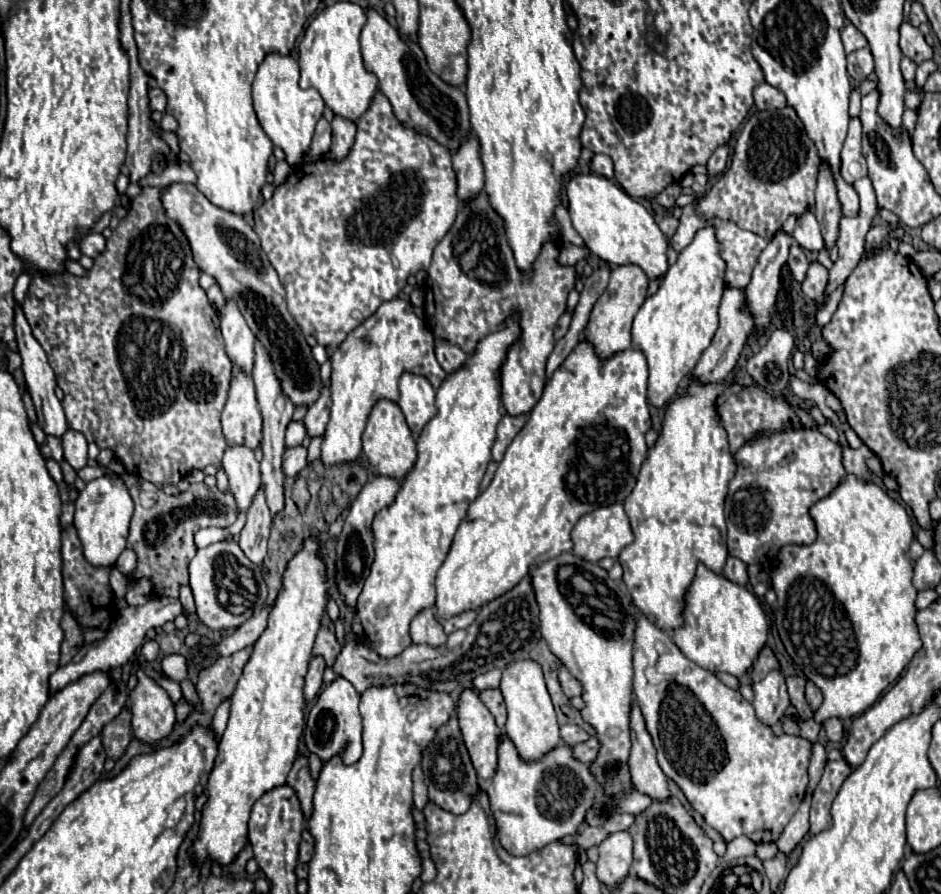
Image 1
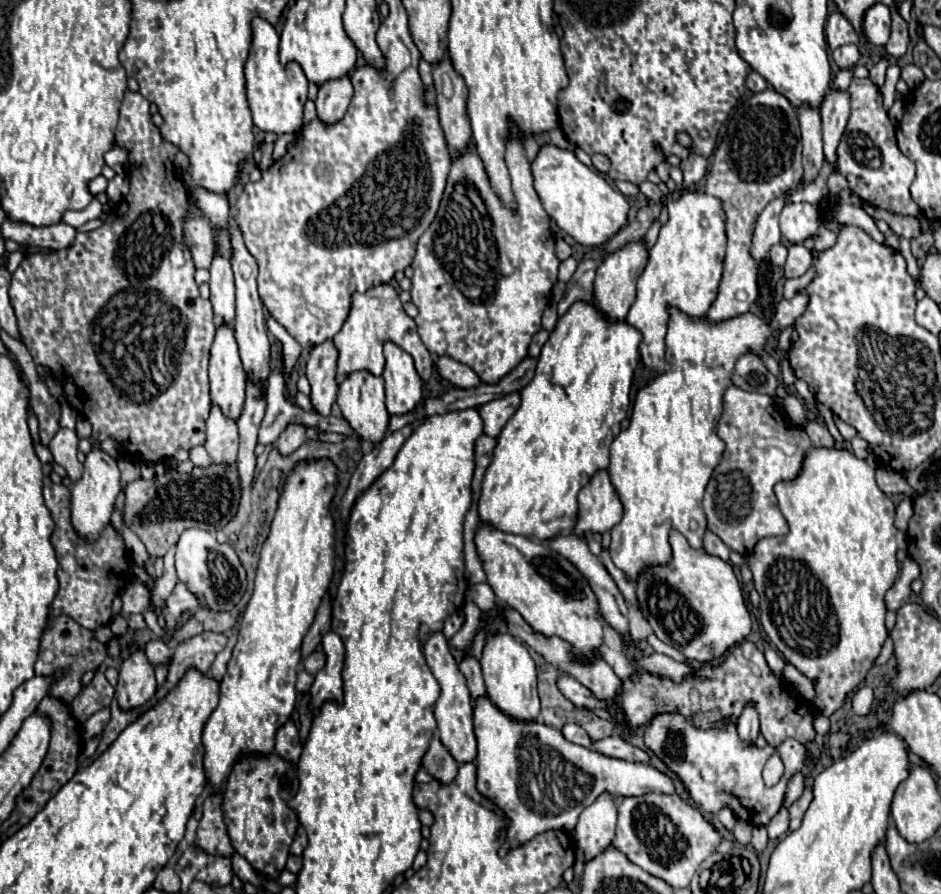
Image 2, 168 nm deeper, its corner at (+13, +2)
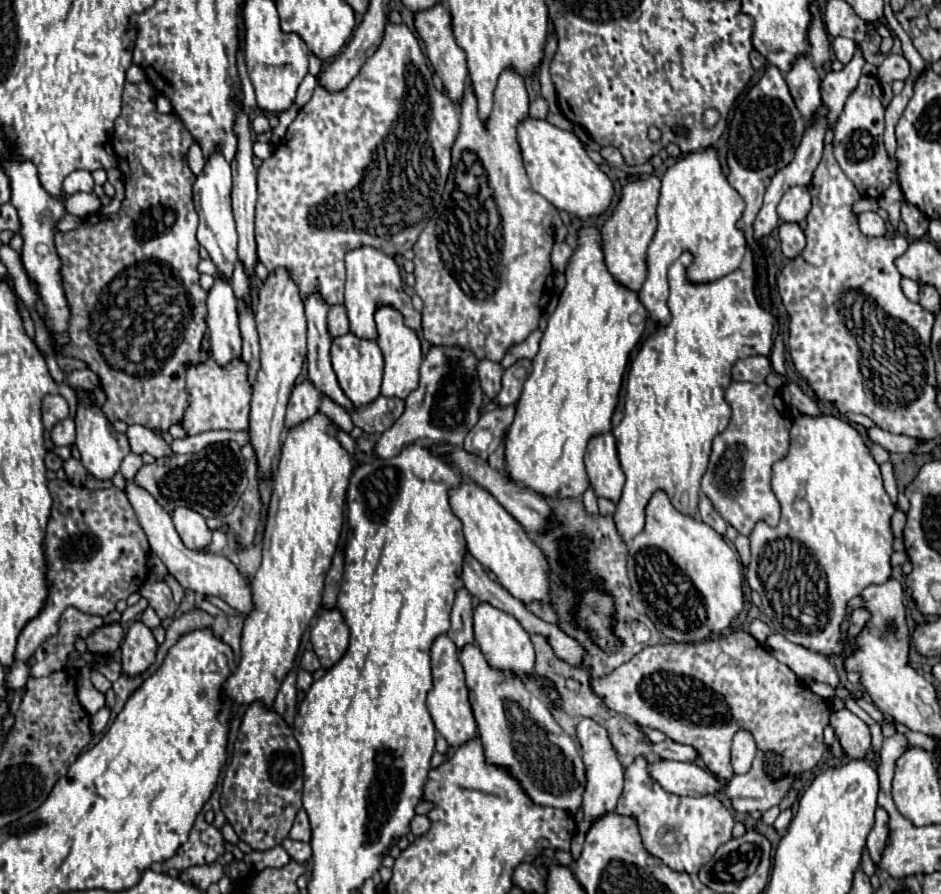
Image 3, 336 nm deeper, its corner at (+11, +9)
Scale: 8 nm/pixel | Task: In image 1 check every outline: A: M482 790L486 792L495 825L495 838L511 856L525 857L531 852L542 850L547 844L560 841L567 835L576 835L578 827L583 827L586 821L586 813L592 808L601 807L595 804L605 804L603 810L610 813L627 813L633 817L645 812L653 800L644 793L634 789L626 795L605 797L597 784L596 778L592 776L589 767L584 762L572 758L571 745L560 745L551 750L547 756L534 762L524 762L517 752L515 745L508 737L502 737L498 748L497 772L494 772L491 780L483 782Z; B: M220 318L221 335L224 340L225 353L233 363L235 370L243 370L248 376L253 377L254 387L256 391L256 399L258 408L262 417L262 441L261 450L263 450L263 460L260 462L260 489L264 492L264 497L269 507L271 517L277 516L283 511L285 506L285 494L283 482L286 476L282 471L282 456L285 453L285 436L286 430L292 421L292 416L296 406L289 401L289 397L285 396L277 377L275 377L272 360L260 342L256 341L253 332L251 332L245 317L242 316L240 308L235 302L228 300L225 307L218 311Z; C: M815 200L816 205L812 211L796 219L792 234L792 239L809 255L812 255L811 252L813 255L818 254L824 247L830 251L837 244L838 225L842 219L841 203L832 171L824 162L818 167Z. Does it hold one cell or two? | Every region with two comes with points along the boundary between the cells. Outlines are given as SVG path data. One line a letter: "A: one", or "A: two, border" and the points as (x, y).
A: one
B: two, border (256, 341), (254, 343), (252, 375)
C: two, border (813, 211), (819, 229), (824, 246)

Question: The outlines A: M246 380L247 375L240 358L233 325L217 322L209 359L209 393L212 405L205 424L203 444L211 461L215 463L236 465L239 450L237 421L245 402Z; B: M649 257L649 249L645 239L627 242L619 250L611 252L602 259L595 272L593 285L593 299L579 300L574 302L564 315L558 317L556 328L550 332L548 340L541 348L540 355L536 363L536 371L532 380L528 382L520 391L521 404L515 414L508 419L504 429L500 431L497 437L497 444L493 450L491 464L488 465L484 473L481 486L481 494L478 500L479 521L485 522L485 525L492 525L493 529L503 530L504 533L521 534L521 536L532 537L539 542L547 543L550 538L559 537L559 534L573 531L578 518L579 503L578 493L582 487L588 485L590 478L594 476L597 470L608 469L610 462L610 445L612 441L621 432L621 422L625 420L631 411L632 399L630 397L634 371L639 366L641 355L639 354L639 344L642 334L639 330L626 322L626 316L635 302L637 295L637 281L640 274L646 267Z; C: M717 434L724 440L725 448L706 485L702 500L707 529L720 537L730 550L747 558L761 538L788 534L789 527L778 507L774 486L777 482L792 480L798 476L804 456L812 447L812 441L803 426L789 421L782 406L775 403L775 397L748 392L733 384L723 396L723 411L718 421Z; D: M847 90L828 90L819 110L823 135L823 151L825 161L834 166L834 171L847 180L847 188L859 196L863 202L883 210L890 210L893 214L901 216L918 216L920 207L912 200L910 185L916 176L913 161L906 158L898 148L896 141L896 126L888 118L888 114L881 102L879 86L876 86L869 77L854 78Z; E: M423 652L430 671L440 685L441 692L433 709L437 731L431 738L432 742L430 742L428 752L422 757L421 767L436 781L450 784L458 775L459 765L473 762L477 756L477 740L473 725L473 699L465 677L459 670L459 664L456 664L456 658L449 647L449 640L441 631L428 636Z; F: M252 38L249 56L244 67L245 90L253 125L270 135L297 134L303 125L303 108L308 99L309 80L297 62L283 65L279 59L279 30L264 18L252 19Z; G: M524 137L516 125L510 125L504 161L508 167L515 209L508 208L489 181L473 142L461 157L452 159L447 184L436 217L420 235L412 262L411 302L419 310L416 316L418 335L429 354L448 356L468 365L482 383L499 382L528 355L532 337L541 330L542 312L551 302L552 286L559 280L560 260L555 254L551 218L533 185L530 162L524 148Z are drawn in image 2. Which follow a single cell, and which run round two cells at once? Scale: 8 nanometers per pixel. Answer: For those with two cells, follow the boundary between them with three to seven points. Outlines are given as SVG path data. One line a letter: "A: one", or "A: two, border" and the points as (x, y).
A: two, border (212, 404), (224, 414), (236, 421)
B: two, border (593, 299), (597, 307), (607, 317), (624, 320)
C: one
D: two, border (848, 89), (850, 113), (835, 149), (834, 165)
E: two, border (436, 734), (442, 745), (459, 764)
F: one
G: one

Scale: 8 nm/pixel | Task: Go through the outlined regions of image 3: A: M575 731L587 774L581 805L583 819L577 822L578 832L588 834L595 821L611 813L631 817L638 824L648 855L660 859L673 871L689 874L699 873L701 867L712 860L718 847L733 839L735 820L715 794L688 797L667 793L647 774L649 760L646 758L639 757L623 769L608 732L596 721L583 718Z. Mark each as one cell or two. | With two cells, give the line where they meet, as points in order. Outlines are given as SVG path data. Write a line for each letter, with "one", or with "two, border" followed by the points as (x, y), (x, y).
A: two, border (624, 769), (622, 790), (617, 798), (615, 812)

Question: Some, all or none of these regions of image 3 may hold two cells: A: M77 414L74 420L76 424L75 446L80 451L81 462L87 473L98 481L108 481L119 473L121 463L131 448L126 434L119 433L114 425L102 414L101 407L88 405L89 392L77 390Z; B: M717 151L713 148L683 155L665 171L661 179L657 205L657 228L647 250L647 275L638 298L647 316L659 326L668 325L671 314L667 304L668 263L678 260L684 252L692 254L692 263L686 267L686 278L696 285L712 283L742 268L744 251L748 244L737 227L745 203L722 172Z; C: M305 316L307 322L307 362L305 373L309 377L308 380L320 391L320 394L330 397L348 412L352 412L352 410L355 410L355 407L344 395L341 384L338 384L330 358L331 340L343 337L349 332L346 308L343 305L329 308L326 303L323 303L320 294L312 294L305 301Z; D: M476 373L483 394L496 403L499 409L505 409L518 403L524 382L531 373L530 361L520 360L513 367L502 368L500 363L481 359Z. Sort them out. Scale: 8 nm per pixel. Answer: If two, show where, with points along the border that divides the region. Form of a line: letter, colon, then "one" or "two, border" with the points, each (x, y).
A: one
B: one
C: two, border (329, 308), (326, 315), (326, 327), (331, 339)
D: two, border (505, 368), (501, 376), (499, 390), (490, 399)

